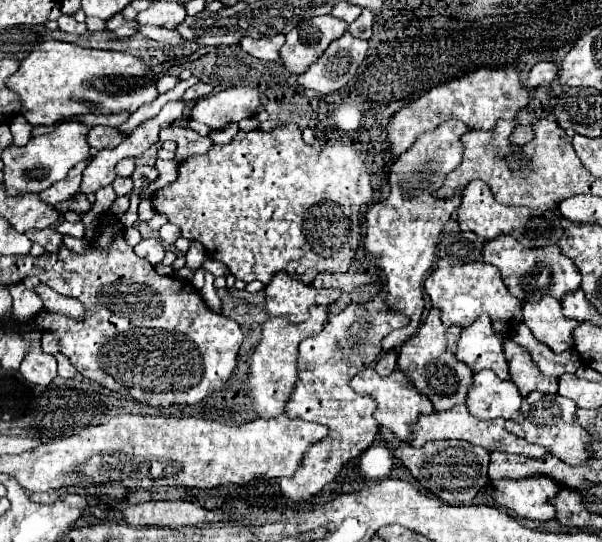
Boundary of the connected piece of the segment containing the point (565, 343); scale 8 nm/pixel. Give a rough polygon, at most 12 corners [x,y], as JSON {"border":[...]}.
{"border":[[547,295],[525,303],[523,323],[555,353],[573,349],[579,323]]}

